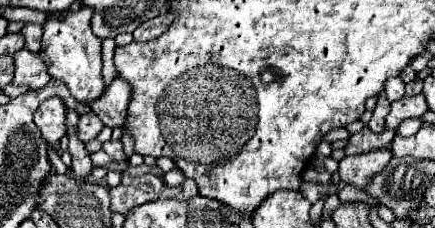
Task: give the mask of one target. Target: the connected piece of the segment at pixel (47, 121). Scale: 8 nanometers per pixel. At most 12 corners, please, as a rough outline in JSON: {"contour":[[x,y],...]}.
{"contour":[[49,97],[35,111],[37,127],[49,143],[67,133],[67,107]]}

